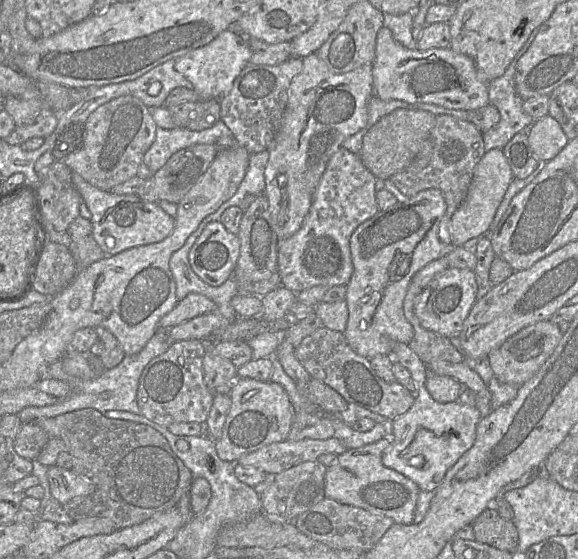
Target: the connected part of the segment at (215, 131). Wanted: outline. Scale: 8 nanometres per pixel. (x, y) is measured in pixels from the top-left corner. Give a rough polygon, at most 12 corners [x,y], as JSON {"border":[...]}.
{"border":[[221,120],[201,131],[157,127],[142,162],[154,174],[176,152],[233,135]]}

